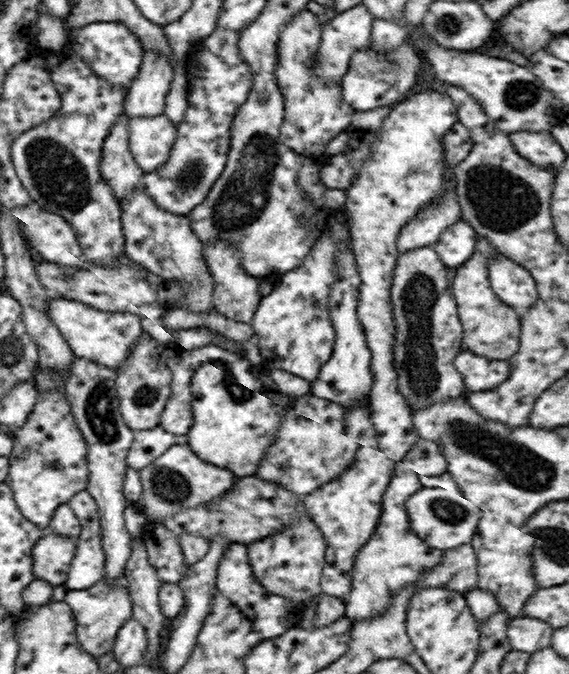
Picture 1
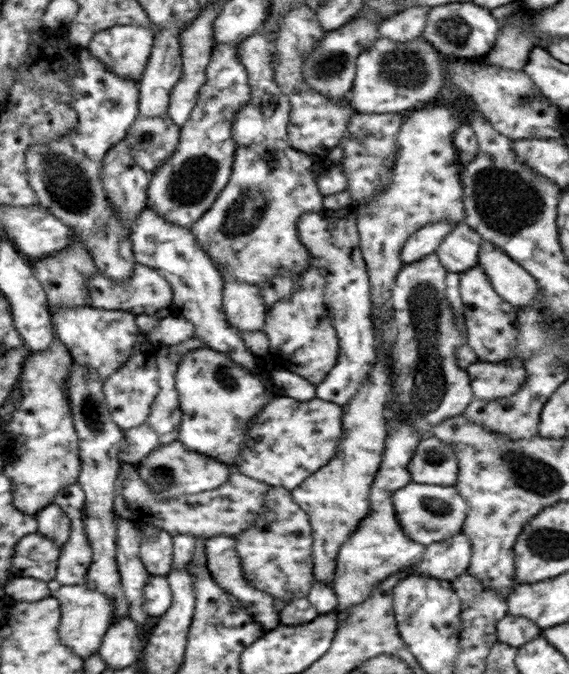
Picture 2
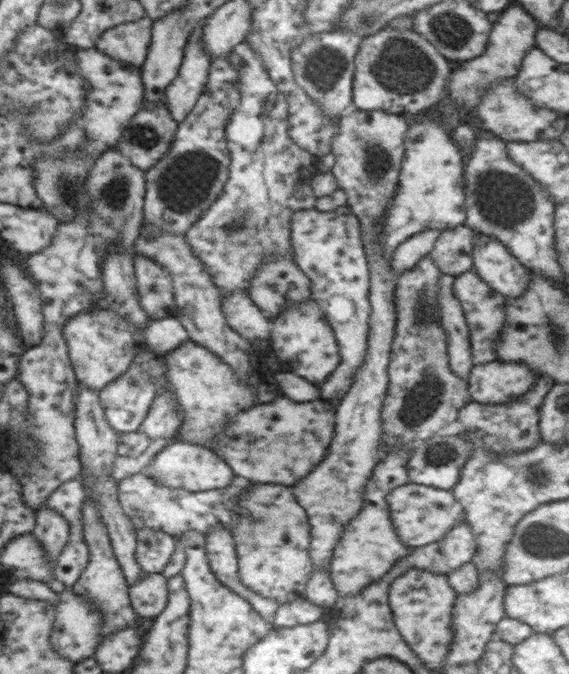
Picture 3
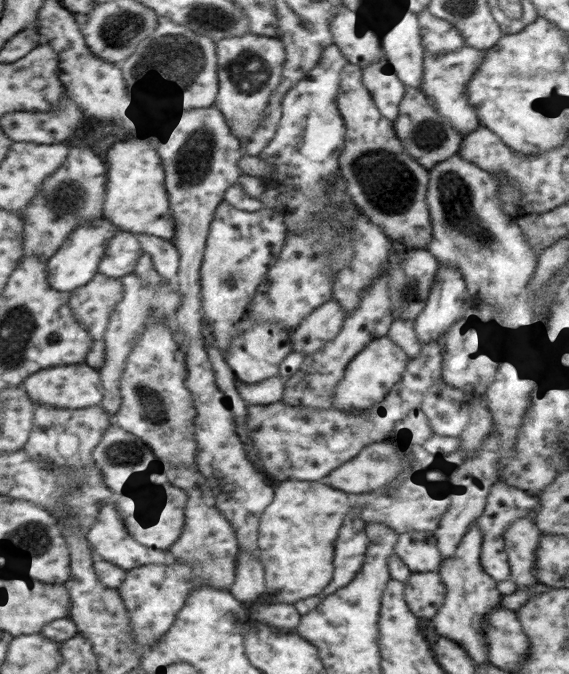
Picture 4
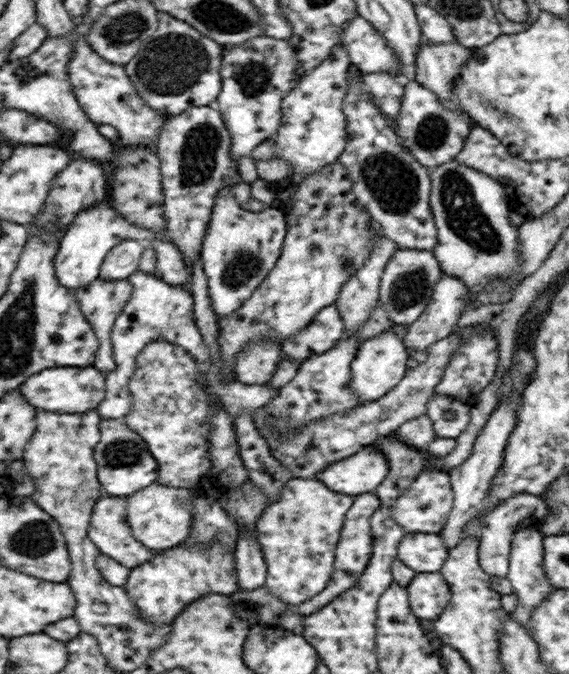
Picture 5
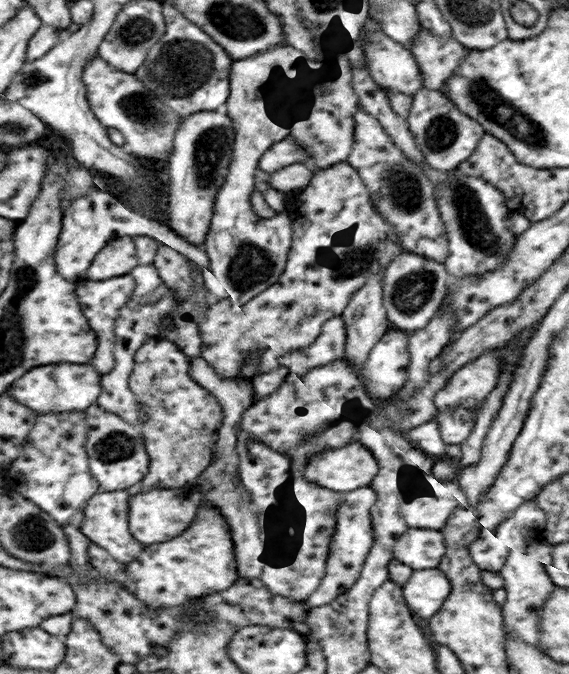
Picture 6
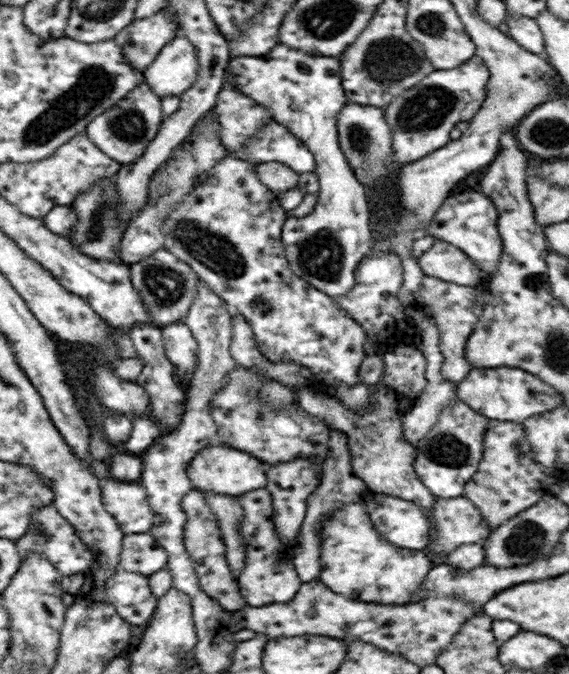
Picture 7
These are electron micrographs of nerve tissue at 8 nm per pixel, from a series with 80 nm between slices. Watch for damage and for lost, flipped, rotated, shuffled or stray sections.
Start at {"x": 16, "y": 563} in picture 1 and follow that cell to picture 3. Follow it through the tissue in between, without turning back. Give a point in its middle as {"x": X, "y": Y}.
{"x": 2, "y": 515}

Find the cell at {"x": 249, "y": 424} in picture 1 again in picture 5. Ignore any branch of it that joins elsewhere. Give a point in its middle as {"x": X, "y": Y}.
{"x": 380, "y": 363}

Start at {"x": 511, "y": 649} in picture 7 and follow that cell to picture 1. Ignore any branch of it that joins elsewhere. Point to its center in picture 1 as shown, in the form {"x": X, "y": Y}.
{"x": 547, "y": 668}

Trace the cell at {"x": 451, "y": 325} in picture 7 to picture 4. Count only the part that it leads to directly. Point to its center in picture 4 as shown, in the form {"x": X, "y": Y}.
{"x": 92, "y": 304}

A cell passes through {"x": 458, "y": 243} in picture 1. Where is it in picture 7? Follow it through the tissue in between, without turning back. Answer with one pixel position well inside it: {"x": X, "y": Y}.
{"x": 443, "y": 261}

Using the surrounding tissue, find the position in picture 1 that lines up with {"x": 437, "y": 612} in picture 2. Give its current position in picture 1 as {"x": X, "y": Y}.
{"x": 445, "y": 617}

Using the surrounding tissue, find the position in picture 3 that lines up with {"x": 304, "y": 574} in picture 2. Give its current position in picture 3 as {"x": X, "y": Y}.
{"x": 304, "y": 574}

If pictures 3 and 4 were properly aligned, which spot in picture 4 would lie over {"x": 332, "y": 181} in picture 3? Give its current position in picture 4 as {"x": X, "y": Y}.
{"x": 236, "y": 181}

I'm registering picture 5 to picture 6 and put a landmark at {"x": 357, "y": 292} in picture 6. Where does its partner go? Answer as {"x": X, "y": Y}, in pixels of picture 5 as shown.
{"x": 351, "y": 287}

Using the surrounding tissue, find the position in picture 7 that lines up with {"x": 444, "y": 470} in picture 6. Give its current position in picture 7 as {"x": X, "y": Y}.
{"x": 130, "y": 465}

